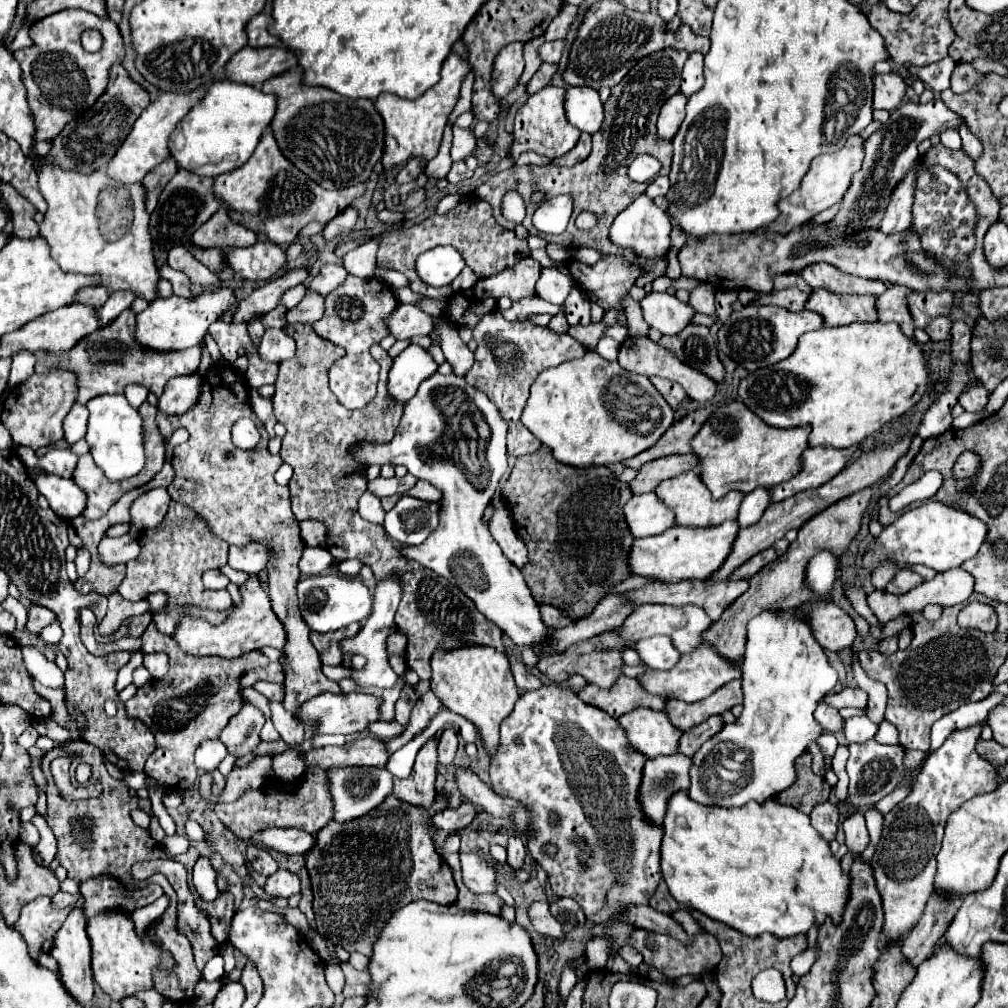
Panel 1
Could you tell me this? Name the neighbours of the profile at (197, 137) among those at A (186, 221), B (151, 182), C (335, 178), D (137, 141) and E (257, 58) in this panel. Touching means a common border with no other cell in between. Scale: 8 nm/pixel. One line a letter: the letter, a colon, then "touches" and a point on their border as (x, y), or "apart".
A: touches (195, 173)
B: touches (174, 161)
C: touches (275, 102)
D: touches (181, 119)
E: touches (240, 82)

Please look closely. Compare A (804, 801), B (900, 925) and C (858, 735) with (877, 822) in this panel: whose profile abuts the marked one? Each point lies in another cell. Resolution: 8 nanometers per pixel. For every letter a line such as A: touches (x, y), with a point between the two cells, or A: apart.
A: apart
B: touches (879, 837)
C: apart

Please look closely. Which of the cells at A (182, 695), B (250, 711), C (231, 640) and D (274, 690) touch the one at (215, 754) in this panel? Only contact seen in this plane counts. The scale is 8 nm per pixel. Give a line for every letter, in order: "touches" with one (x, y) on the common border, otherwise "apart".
A: touches (195, 751)
B: touches (224, 744)
C: apart
D: apart

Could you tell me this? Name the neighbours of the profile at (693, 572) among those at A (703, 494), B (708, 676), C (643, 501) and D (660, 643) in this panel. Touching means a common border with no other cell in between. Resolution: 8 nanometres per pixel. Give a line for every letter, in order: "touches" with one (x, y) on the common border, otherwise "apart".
A: touches (703, 527)
B: apart
C: touches (654, 534)
D: apart

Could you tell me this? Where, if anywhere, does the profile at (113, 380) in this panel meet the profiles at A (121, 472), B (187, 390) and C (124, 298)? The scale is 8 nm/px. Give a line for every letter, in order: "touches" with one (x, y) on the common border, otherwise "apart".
A: touches (103, 394)
B: touches (172, 378)
C: touches (114, 318)

